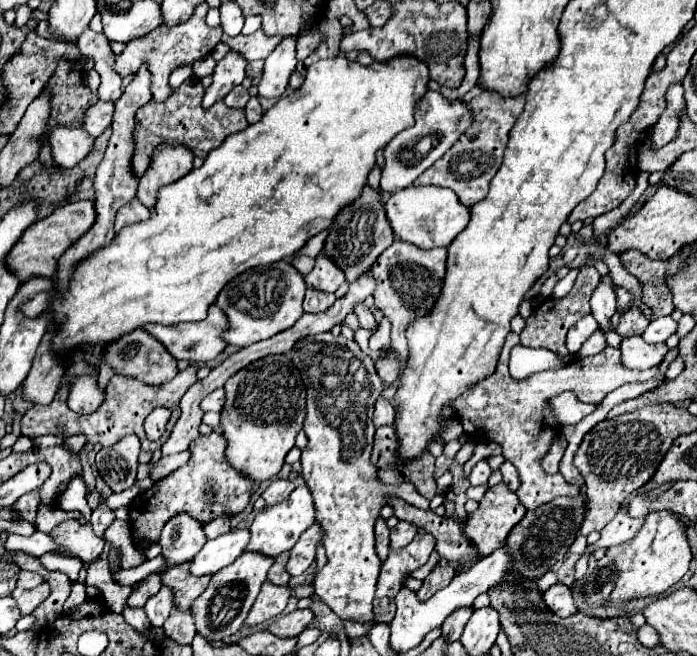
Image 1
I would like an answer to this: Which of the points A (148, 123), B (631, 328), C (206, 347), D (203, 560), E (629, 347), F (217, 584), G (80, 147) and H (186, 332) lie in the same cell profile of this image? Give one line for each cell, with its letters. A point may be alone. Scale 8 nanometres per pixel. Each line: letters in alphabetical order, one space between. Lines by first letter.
A
B
C H
D
E
F
G

